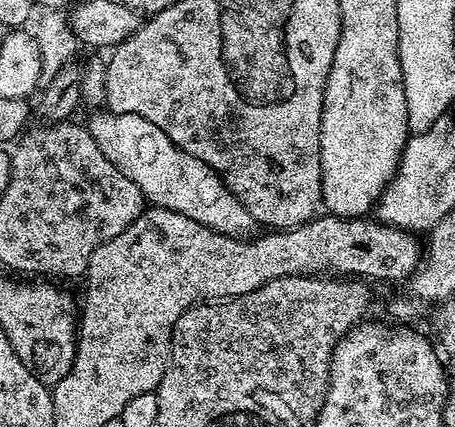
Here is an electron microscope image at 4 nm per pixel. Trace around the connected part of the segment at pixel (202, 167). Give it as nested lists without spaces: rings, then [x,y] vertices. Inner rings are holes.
[[[93,110],[87,127],[95,146],[103,150],[103,158],[119,170],[145,195],[146,201],[154,208],[175,210],[187,218],[195,218],[203,226],[228,236],[248,237],[254,231],[255,221],[249,208],[235,198],[225,184],[225,178],[207,162],[187,154],[155,122],[139,118],[139,114],[118,114],[108,110]]]

